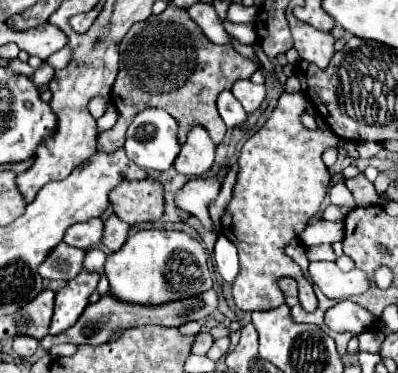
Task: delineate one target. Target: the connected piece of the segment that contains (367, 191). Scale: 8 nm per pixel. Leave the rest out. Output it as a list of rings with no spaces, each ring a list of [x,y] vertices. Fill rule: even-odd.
[[[359,173],[359,175],[351,177],[351,179],[347,179],[345,185],[347,185],[347,189],[353,193],[353,197],[355,197],[355,201],[357,201],[357,207],[365,207],[365,205],[375,205],[375,203],[379,203],[379,195],[377,195],[373,183],[371,183],[365,175]]]

